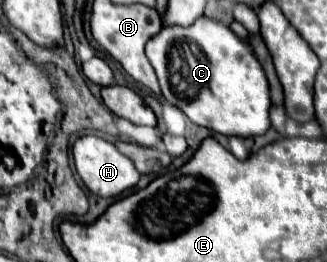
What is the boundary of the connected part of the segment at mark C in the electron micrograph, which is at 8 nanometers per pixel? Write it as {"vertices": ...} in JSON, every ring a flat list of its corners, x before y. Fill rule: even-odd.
{"vertices":[[200,17,192,27,176,27,164,25,162,31,148,41,146,55,158,75,162,95,168,103,178,107,192,123,206,127,210,131,222,133,226,137,256,137,264,135,270,129,270,89,264,71,256,55,244,45,226,25,212,21,208,17]]}

